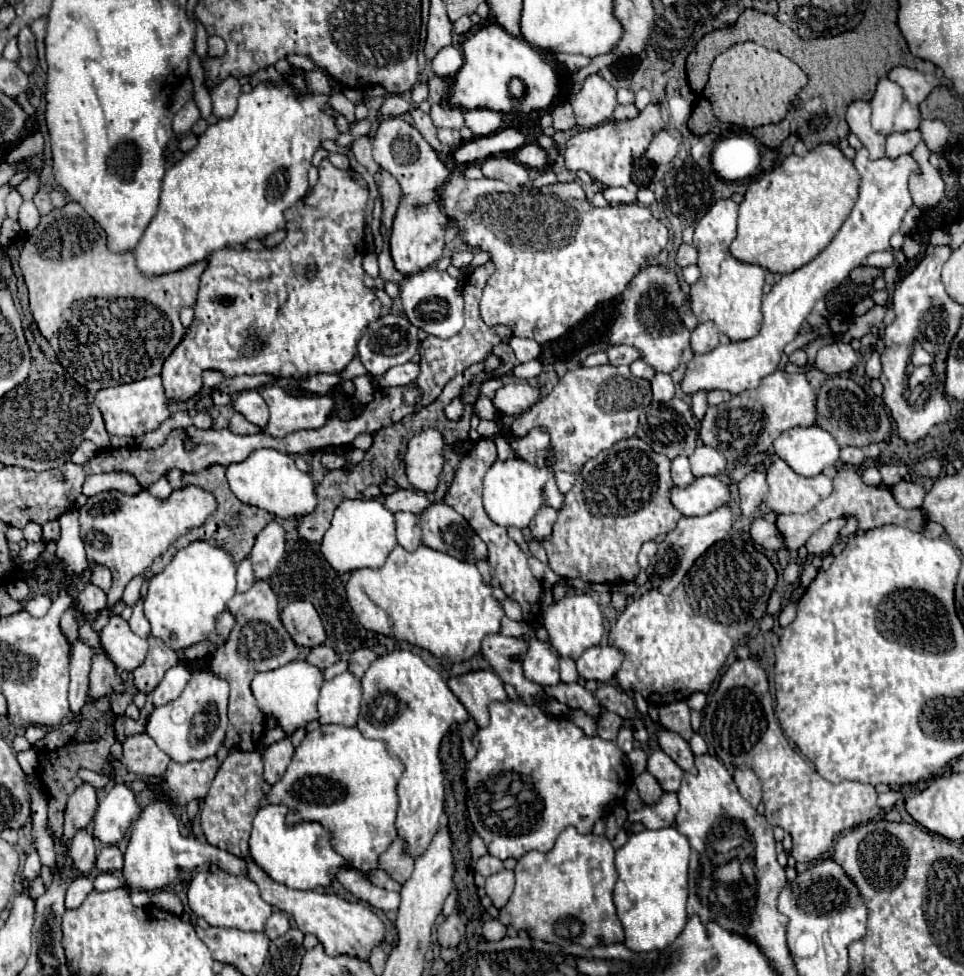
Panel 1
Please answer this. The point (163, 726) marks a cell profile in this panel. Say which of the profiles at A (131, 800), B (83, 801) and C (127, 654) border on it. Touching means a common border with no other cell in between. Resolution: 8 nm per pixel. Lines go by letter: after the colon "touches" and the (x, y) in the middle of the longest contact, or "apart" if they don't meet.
A: apart
B: apart
C: apart

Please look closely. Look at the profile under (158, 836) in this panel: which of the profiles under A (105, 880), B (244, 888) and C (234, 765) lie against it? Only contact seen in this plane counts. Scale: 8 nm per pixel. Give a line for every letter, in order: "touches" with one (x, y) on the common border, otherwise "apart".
A: touches (122, 879)
B: touches (232, 874)
C: touches (223, 849)

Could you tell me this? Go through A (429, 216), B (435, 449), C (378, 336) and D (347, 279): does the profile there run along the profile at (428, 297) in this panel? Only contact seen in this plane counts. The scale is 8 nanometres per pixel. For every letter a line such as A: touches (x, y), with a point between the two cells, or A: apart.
A: touches (420, 270)
B: apart
C: touches (409, 319)
D: apart

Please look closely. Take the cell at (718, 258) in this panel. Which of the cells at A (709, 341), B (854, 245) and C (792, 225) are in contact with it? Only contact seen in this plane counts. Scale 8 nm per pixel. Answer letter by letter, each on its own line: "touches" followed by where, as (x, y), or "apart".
A: touches (715, 324)
B: touches (759, 329)
C: touches (731, 243)

